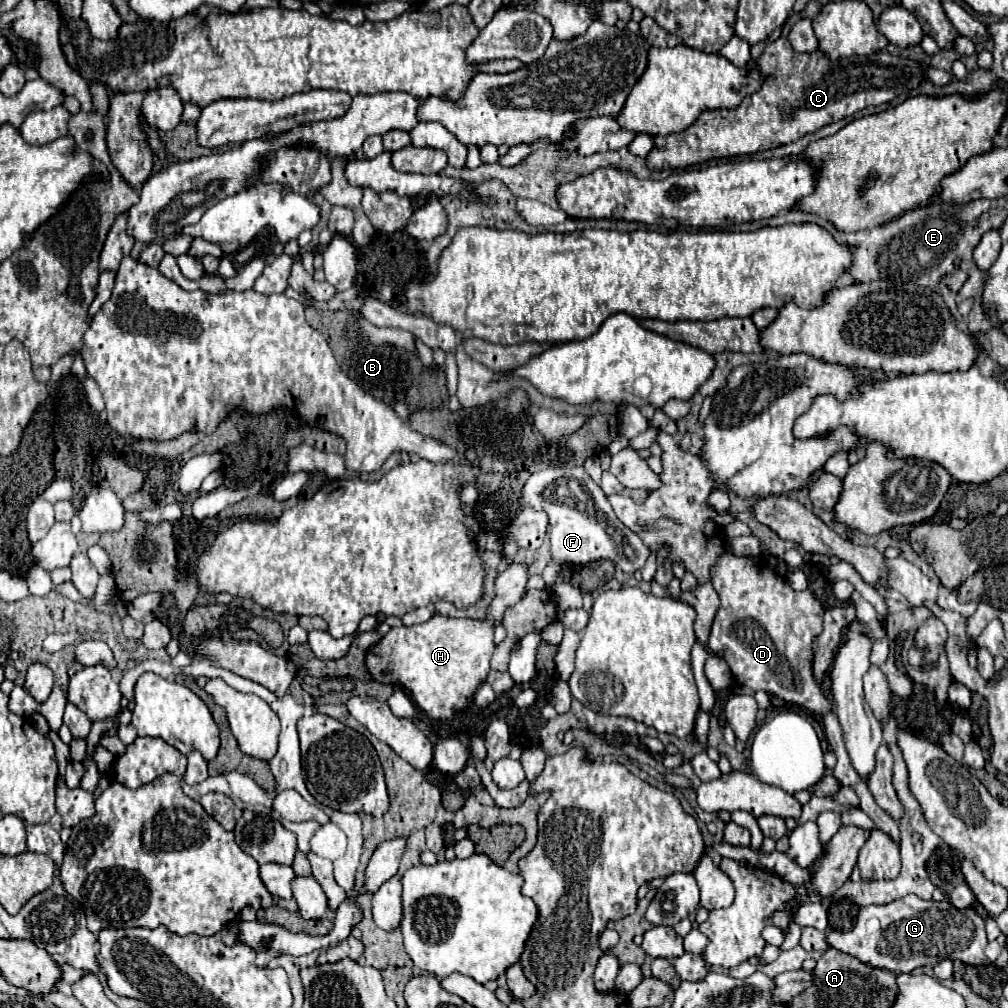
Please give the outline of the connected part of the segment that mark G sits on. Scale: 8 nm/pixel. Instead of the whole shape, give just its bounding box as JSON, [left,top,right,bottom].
[826,895,986,973]

